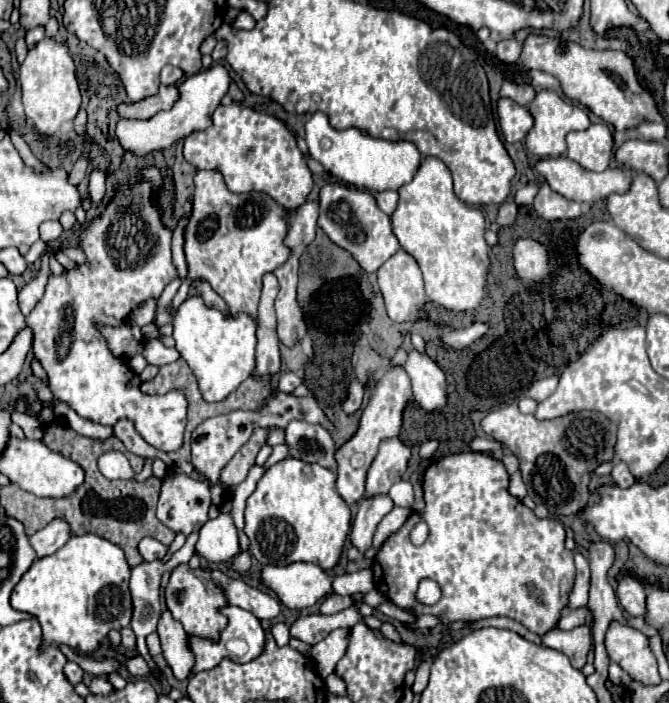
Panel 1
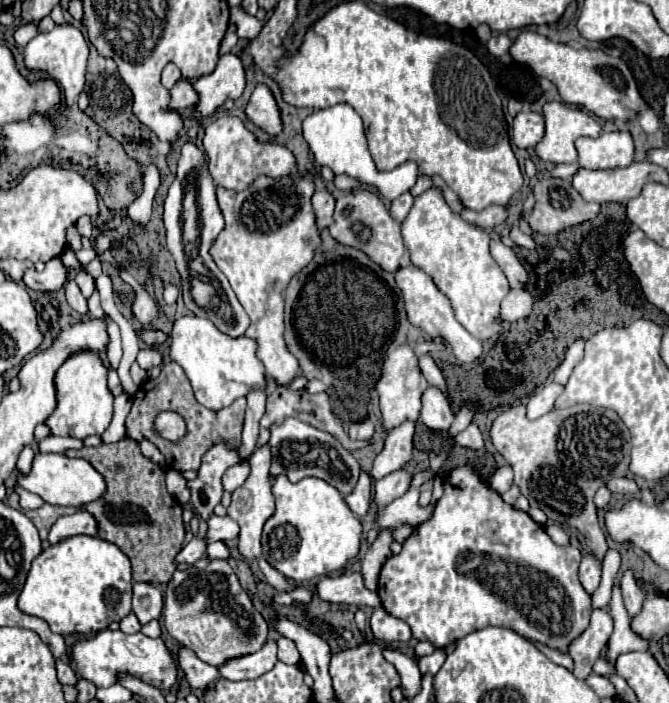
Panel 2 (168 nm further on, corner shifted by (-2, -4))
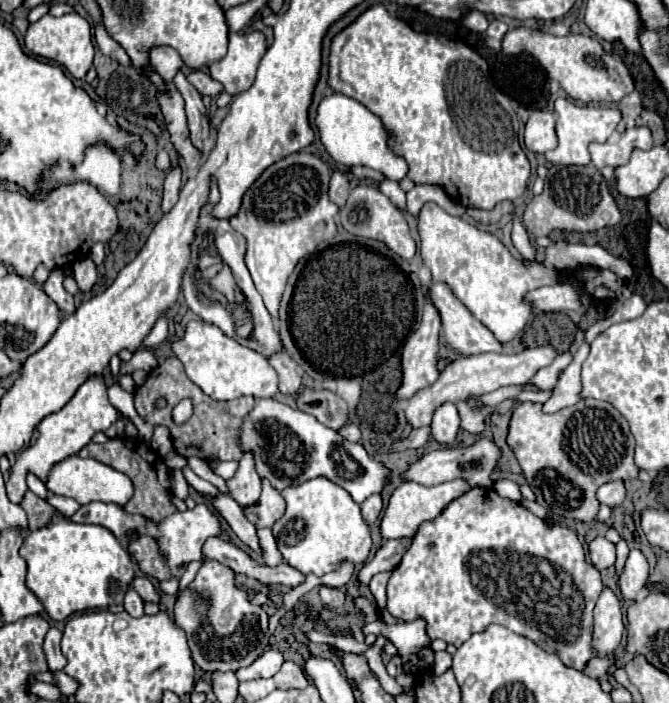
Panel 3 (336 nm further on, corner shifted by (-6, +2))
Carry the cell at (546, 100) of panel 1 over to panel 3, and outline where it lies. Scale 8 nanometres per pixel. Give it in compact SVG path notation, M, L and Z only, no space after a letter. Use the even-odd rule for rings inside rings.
M568 98L556 100L556 134L558 134L558 146L544 154L544 158L550 164L588 164L588 144L590 142L606 142L610 134L614 132L616 124L620 122L620 112L614 108L602 108L602 106L576 106Z

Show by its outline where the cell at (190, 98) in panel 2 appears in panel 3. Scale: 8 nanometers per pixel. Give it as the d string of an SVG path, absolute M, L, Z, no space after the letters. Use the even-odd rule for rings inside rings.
M194 70L194 72L190 72L188 76L188 82L204 96L218 96L220 92L222 92L222 84L220 82L216 82L216 80L212 80L206 72L200 72L200 70Z

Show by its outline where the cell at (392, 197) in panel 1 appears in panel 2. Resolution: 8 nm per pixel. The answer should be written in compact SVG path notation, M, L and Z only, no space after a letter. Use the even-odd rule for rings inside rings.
M406 192L406 194L398 196L396 200L392 200L390 214L392 214L398 222L402 222L402 220L408 216L408 212L410 212L412 204L414 204L414 198L412 198L412 194L410 194L410 192Z

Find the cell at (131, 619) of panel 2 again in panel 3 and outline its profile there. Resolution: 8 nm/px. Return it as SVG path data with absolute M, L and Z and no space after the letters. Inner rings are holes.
M130 588L128 594L126 594L126 598L124 598L124 610L126 610L132 618L144 616L144 602L142 602L142 598L136 594L134 588Z

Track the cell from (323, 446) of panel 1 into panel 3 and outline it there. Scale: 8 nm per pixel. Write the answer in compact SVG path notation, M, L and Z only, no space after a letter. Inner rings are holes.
M274 398L256 400L254 410L242 424L240 444L242 450L250 448L254 452L258 474L266 476L278 490L302 484L316 476L324 476L342 486L354 498L354 502L360 504L370 494L380 492L388 476L388 470L374 462L362 444L348 442L338 432L320 424L314 416L304 414Z

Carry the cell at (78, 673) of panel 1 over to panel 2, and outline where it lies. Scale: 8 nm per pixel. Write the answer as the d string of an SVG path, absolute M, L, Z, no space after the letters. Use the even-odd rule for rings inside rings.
M56 660L56 672L58 672L58 680L62 684L76 684L76 680L78 680L76 672L72 670L72 666L62 662L62 660Z

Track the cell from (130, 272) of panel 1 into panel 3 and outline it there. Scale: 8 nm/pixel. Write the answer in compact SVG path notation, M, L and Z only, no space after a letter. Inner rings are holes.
M98 374L90 376L90 378L76 390L76 394L70 398L70 402L68 402L62 410L58 410L58 412L46 416L46 420L42 420L42 424L38 424L40 438L34 442L34 446L30 446L30 448L26 448L26 450L20 452L16 464L14 464L12 470L10 470L10 478L8 478L8 482L6 482L8 498L10 498L12 502L20 504L24 492L28 490L28 486L26 486L26 472L34 472L40 480L46 480L48 470L50 470L56 462L60 462L60 460L64 460L64 458L76 454L80 448L84 448L84 446L90 442L90 438L92 438L96 432L102 432L102 430L110 428L116 420L118 420L118 410L116 410L116 408L110 404L110 400L108 400L108 390L106 390L104 378L98 376Z

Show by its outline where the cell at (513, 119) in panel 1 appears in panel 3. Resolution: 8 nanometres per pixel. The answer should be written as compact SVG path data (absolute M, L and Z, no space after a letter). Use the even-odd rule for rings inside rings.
M532 110L530 118L526 122L526 128L524 128L526 148L530 152L536 152L536 154L544 154L544 152L556 148L558 140L556 140L554 124L556 124L556 114L554 112Z

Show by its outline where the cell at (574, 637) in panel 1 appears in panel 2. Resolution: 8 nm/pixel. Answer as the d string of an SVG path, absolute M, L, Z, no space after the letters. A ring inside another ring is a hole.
M594 610L590 618L590 626L572 642L570 656L574 658L574 676L588 678L594 662L600 658L612 634L612 616L608 610Z

